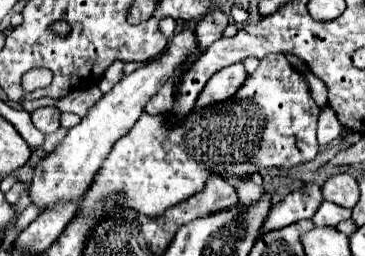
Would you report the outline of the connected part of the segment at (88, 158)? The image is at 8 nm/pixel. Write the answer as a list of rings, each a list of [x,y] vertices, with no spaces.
[[[184,28],[180,34],[174,34],[170,38],[168,48],[162,52],[162,56],[142,64],[132,74],[124,76],[110,92],[106,92],[82,118],[82,122],[68,130],[66,138],[56,146],[52,154],[42,158],[38,166],[34,168],[34,180],[30,184],[30,198],[32,204],[46,210],[46,206],[54,206],[54,202],[60,200],[74,200],[82,198],[84,192],[90,188],[94,176],[98,174],[102,162],[108,158],[114,144],[130,132],[130,128],[138,122],[138,118],[144,112],[146,102],[150,96],[154,96],[166,80],[174,74],[182,62],[186,62],[198,48],[196,34],[192,28]]]

